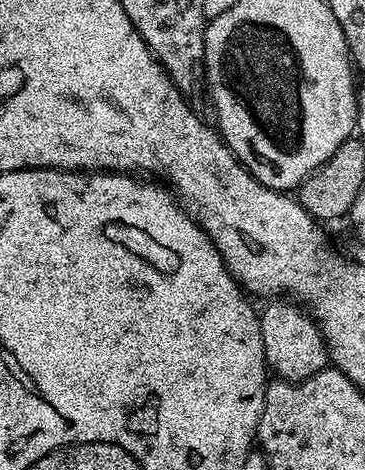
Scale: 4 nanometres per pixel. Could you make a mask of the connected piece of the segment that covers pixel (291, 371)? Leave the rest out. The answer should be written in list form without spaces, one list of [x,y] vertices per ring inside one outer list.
[[[276,298],[259,313],[264,363],[279,379],[292,384],[302,382],[329,367],[328,348],[320,327],[301,305],[288,298]]]

